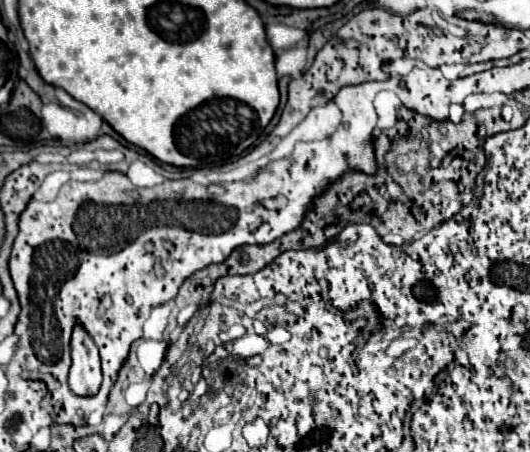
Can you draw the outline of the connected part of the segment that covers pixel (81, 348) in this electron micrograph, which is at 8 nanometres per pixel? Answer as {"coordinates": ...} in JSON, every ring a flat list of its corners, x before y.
{"coordinates":[[74,327,72,333,72,367,68,383,72,393,80,397,96,395,102,383,98,349,82,327]]}

